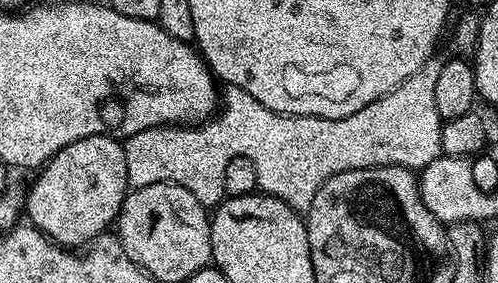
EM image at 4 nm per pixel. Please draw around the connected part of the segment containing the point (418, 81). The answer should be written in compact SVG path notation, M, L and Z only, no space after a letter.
M433 59L426 63L422 63L422 67L418 67L418 71L414 71L414 75L410 75L410 79L406 79L401 85L394 87L394 91L390 91L386 95L374 99L374 103L362 107L362 111L358 111L354 115L346 115L342 119L292 117L289 113L275 113L274 111L270 111L270 107L262 107L262 103L258 103L258 99L254 99L254 95L249 95L247 91L242 91L242 87L224 85L222 89L222 104L219 106L218 112L211 119L203 123L155 125L152 129L138 131L134 136L127 138L127 140L123 142L124 154L126 155L126 175L128 176L128 184L132 189L141 189L142 187L150 187L150 183L166 183L168 181L172 185L186 187L186 191L190 191L190 195L194 195L194 199L198 199L198 203L202 203L206 207L215 207L219 205L222 200L224 172L226 171L226 166L230 163L230 159L245 157L246 159L250 159L250 163L254 163L256 187L259 192L269 193L271 197L282 199L282 203L286 203L291 209L295 209L296 212L301 215L307 214L310 203L314 203L314 195L318 195L322 183L326 183L326 179L330 179L342 171L369 169L370 167L382 167L383 165L401 165L407 169L419 171L425 169L430 163L434 163L434 159L438 159L442 155L440 151L440 127L442 122L438 115L438 107L434 103L434 86L438 84L438 71L442 71L443 66L444 61L440 59Z

